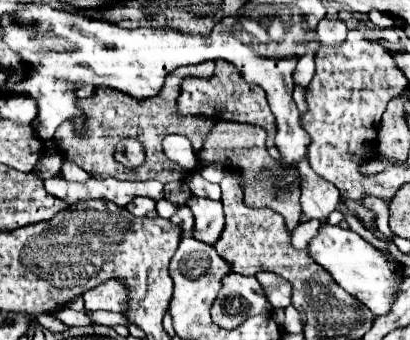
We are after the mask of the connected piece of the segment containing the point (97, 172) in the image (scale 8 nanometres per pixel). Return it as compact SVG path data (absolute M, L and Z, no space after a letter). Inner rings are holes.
M175 72L167 74L165 86L159 90L159 94L145 98L145 100L125 98L125 94L121 94L119 90L109 90L107 86L95 88L93 96L77 100L77 108L81 108L85 112L83 128L75 128L75 124L71 120L63 122L57 128L55 138L61 140L57 152L63 156L63 160L77 164L79 168L91 172L95 178L109 178L111 176L117 180L159 180L159 182L185 180L189 176L189 172L165 158L163 148L161 148L161 140L165 134L183 134L191 140L191 144L197 152L203 146L203 138L209 132L209 128L213 126L213 120L195 118L195 116L179 118L175 114L175 108L173 108L177 96L179 96L179 88L181 88L181 78ZM125 136L135 138L145 146L147 160L143 166L125 168L119 162L115 162L113 150L117 146L117 138L125 138Z

